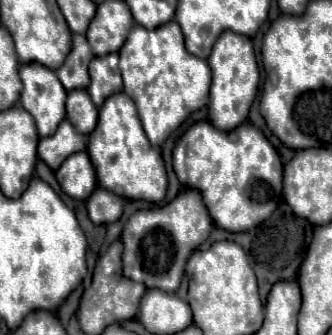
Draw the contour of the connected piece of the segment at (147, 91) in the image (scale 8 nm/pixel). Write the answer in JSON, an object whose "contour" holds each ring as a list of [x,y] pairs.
{"contour":[[[134,21],[122,49],[114,52],[94,59],[104,59],[104,65],[114,73],[114,79],[120,79],[120,91],[124,79],[124,93],[134,99],[144,131],[154,147],[160,147],[192,111],[208,103],[212,80],[210,67],[204,59],[186,51],[184,35],[176,21],[160,25],[154,31],[148,31]]]}

